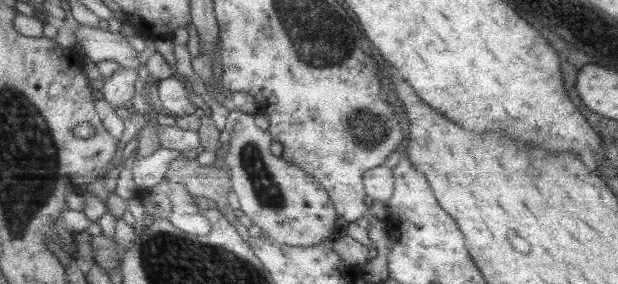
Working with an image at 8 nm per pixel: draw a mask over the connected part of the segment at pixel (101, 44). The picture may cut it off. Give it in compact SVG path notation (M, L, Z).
M79 24L74 35L76 42L82 46L80 54L87 56L94 63L113 60L118 66L135 70L140 65L138 52L132 49L125 36L110 32L103 24L98 27Z

